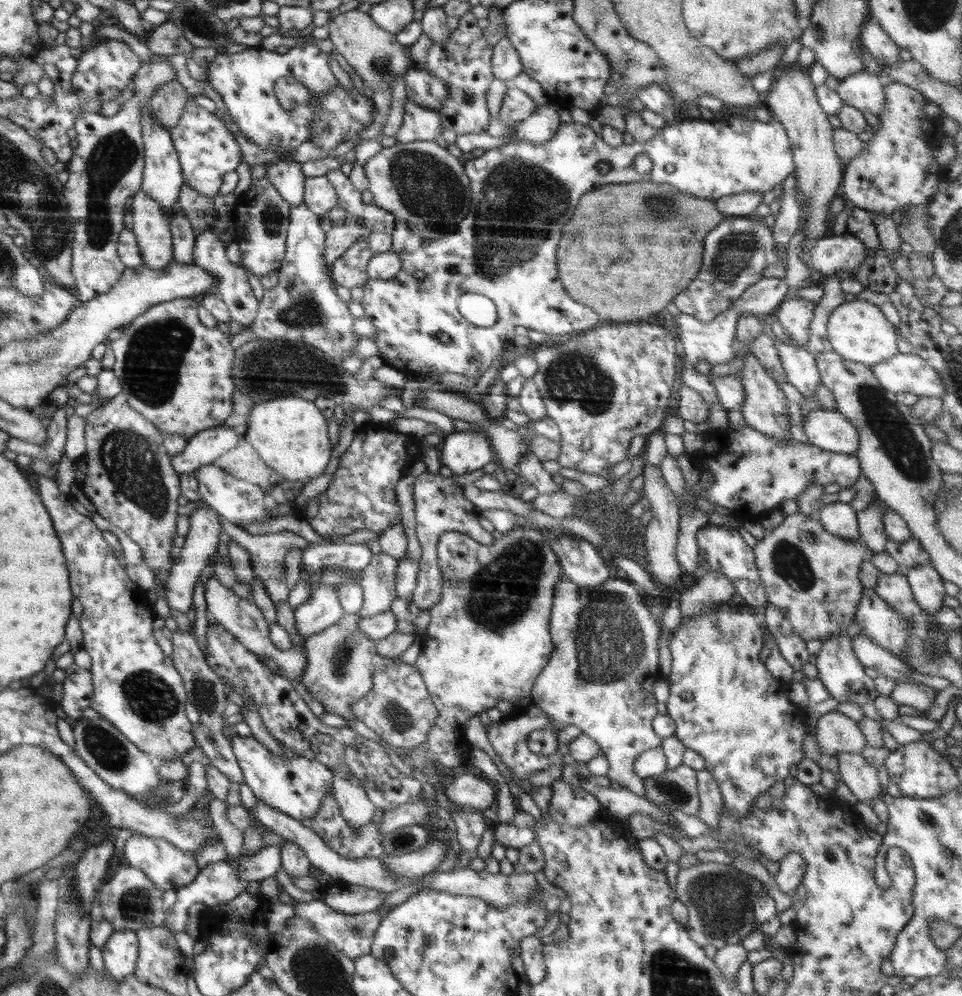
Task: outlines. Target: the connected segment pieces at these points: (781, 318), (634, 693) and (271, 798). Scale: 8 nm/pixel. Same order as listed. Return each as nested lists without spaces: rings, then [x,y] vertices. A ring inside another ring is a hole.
[[[794,297],[783,301],[776,310],[778,322],[800,346],[804,346],[809,340],[810,322],[816,308],[816,302],[806,300],[803,297]]]
[[[564,576],[560,581],[554,585],[554,599],[552,599],[552,609],[550,609],[550,636],[553,642],[553,651],[550,655],[550,660],[546,663],[546,666],[541,671],[541,674],[536,678],[534,684],[530,704],[536,706],[539,710],[542,710],[548,717],[549,722],[546,727],[542,730],[534,730],[528,738],[527,744],[529,750],[535,754],[542,754],[549,756],[558,750],[558,733],[565,726],[576,726],[582,730],[583,734],[586,734],[589,738],[592,738],[598,747],[605,753],[608,764],[608,778],[611,781],[619,783],[622,787],[626,787],[634,794],[644,797],[644,781],[638,774],[634,774],[634,761],[636,758],[652,748],[657,748],[662,745],[663,739],[660,738],[652,728],[652,721],[660,713],[661,705],[657,703],[655,695],[653,693],[653,684],[656,684],[659,677],[659,666],[658,666],[658,638],[660,635],[660,629],[654,615],[650,613],[650,609],[644,604],[642,600],[641,589],[638,588],[631,580],[627,577],[619,576],[616,579],[608,579],[606,582],[596,585],[593,587],[579,587],[576,583],[570,581],[568,577]]]
[[[236,735],[230,740],[234,757],[241,768],[244,782],[255,796],[267,802],[271,808],[284,812],[298,821],[313,819],[322,810],[322,802],[332,791],[333,771],[330,767],[306,757],[274,757],[252,736]]]

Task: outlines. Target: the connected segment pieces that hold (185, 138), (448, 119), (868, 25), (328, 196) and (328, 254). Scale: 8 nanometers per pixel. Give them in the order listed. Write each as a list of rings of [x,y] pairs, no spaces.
[[[187,101],[181,118],[170,131],[174,150],[178,153],[184,185],[192,187],[201,195],[214,199],[219,192],[224,174],[235,171],[242,162],[242,150],[234,135],[223,121],[194,101]]]
[[[467,12],[458,20],[458,27],[451,31],[444,41],[433,43],[426,56],[428,71],[436,77],[448,81],[450,94],[438,110],[444,128],[454,130],[456,134],[479,133],[486,131],[490,119],[486,95],[490,83],[494,80],[491,58],[493,45],[484,39],[483,30],[477,25],[477,18]]]
[[[871,15],[864,17],[860,37],[866,51],[872,53],[882,65],[894,65],[901,60],[899,46]]]
[[[326,175],[306,177],[303,204],[319,216],[328,213],[338,205],[338,195]]]
[[[348,213],[344,224],[334,226],[325,235],[325,252],[323,255],[325,264],[331,266],[352,243],[357,242],[362,237],[368,237],[370,232],[359,222],[359,219],[352,217]]]

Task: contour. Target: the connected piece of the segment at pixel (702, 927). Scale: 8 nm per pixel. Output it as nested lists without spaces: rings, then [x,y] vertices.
[[[699,861],[690,868],[680,869],[676,878],[676,898],[688,910],[685,928],[690,938],[703,949],[710,945],[718,950],[742,942],[755,928],[754,899],[762,891],[768,893],[767,887],[758,879],[741,873],[732,865],[718,862]]]

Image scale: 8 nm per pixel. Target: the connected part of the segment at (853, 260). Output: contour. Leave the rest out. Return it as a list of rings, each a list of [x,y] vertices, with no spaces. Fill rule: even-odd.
[[[845,233],[805,240],[800,244],[800,260],[818,275],[834,275],[838,270],[853,272],[864,261],[867,248],[855,236]]]

